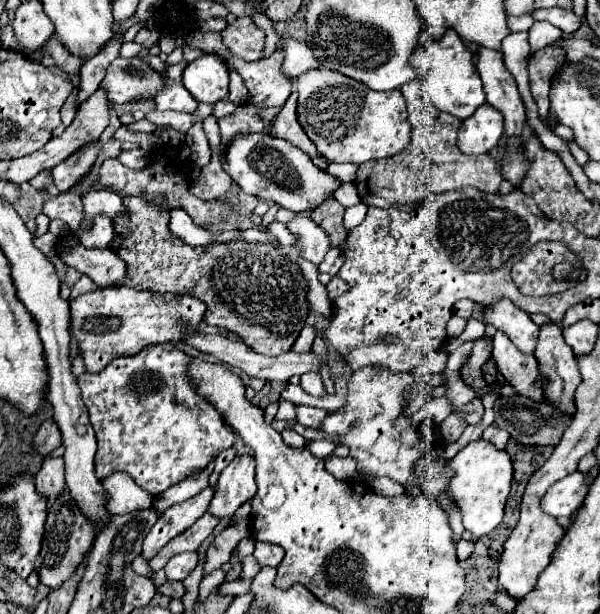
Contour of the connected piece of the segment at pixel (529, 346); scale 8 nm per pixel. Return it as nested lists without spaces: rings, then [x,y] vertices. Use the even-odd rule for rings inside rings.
[[[498,300],[494,304],[480,306],[480,312],[484,324],[490,324],[498,332],[504,332],[520,352],[534,352],[540,328],[530,320],[524,310],[514,306],[510,300]]]

